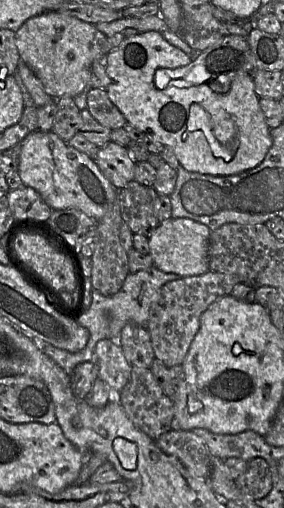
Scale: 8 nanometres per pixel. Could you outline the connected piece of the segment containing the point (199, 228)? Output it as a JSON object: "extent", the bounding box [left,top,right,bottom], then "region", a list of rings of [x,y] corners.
{"extent":[148,218,209,277],"region":[[[169,218],[163,220],[148,237],[149,254],[156,268],[175,273],[180,277],[202,275],[209,271],[209,238],[208,226],[189,218]]]}

